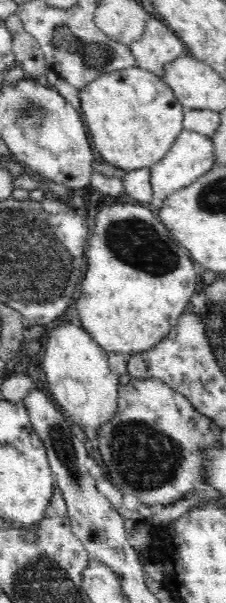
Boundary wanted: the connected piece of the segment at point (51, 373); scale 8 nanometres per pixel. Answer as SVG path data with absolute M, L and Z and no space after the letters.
M74 321L56 325L47 335L44 357L42 357L42 368L46 373L49 387L56 398L58 405L63 411L70 414L70 419L76 425L80 425L85 433L92 439L96 438L95 429L97 425L112 417L116 411L117 387L119 377L113 375L108 365L108 352L106 352L95 340L94 337L83 326L76 325Z

